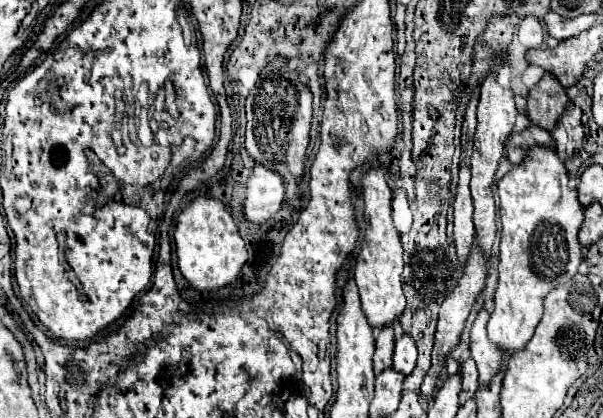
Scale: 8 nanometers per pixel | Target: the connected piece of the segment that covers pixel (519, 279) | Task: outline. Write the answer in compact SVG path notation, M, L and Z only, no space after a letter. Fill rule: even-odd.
M533 147L525 161L513 167L499 183L497 193L501 201L501 243L499 243L499 283L495 291L495 311L487 323L489 341L493 341L505 353L525 349L531 341L537 323L543 313L543 299L557 285L569 281L583 259L577 233L583 225L583 207L579 205L577 193L567 187L567 169L559 161L555 147Z

